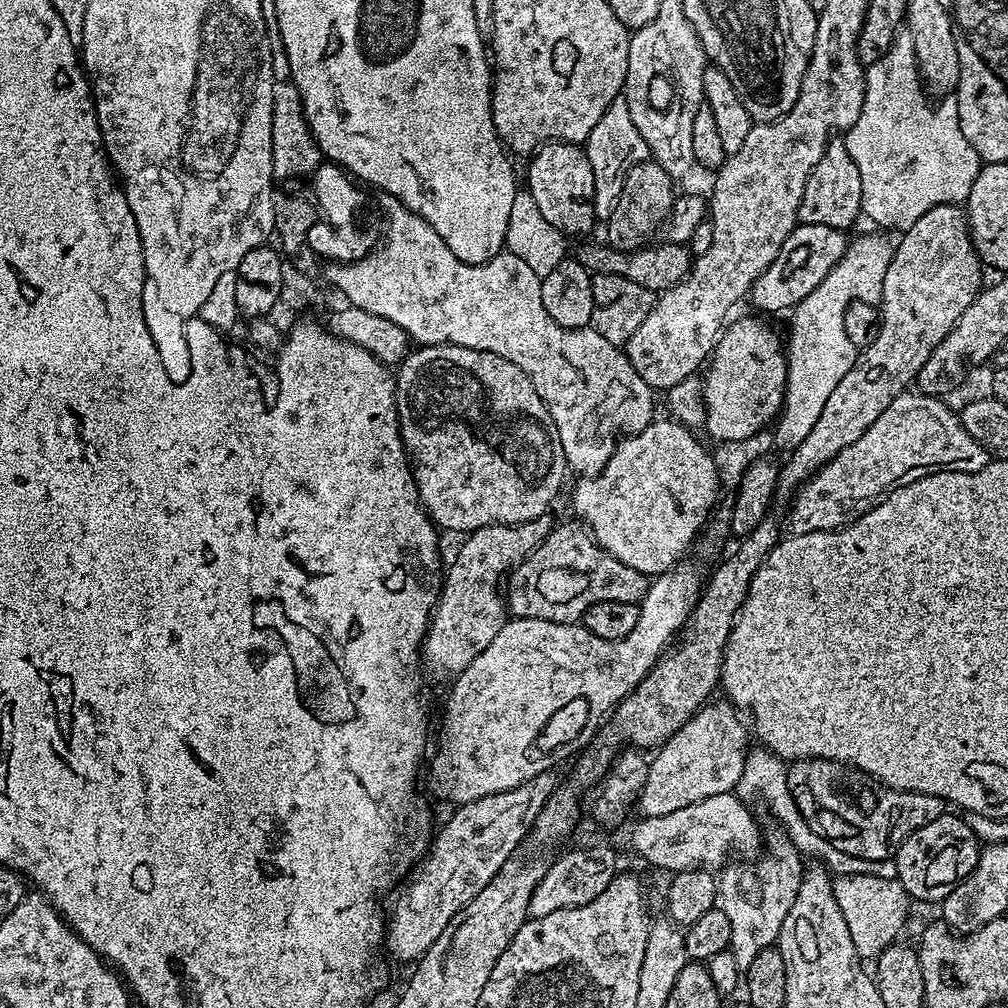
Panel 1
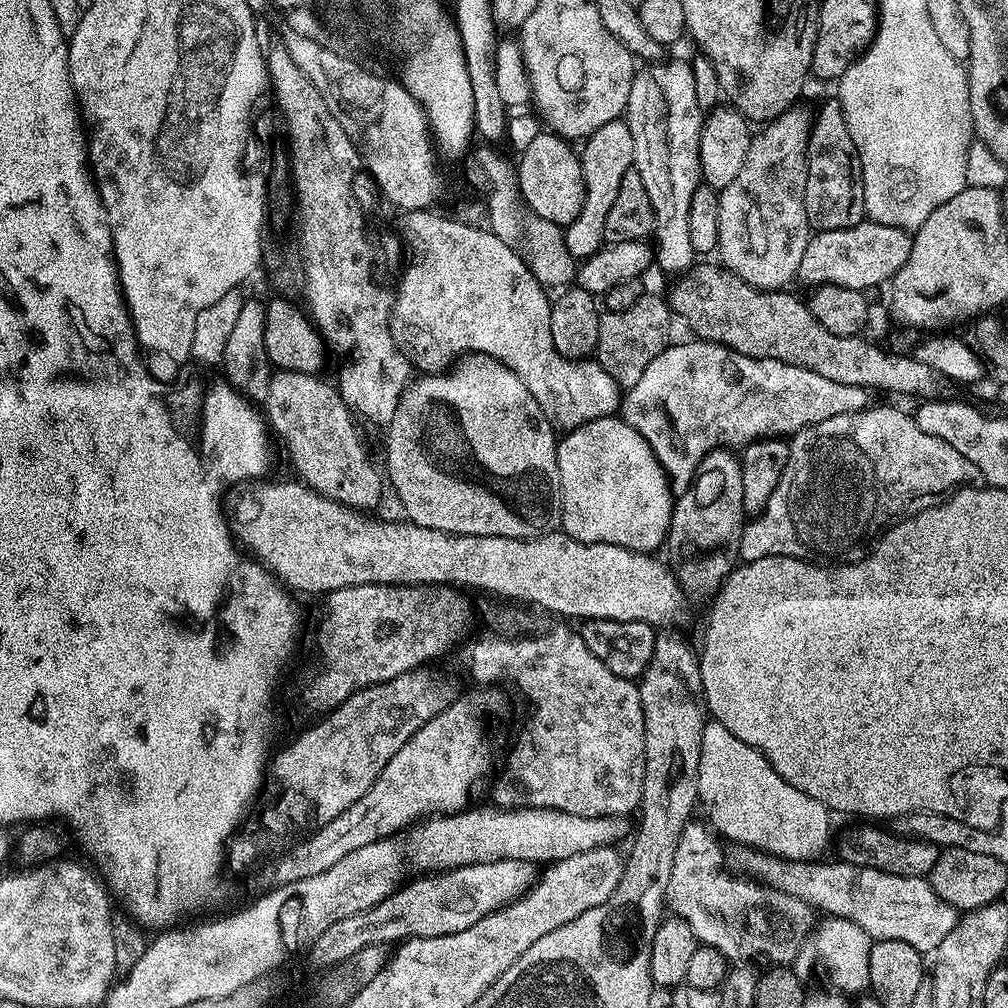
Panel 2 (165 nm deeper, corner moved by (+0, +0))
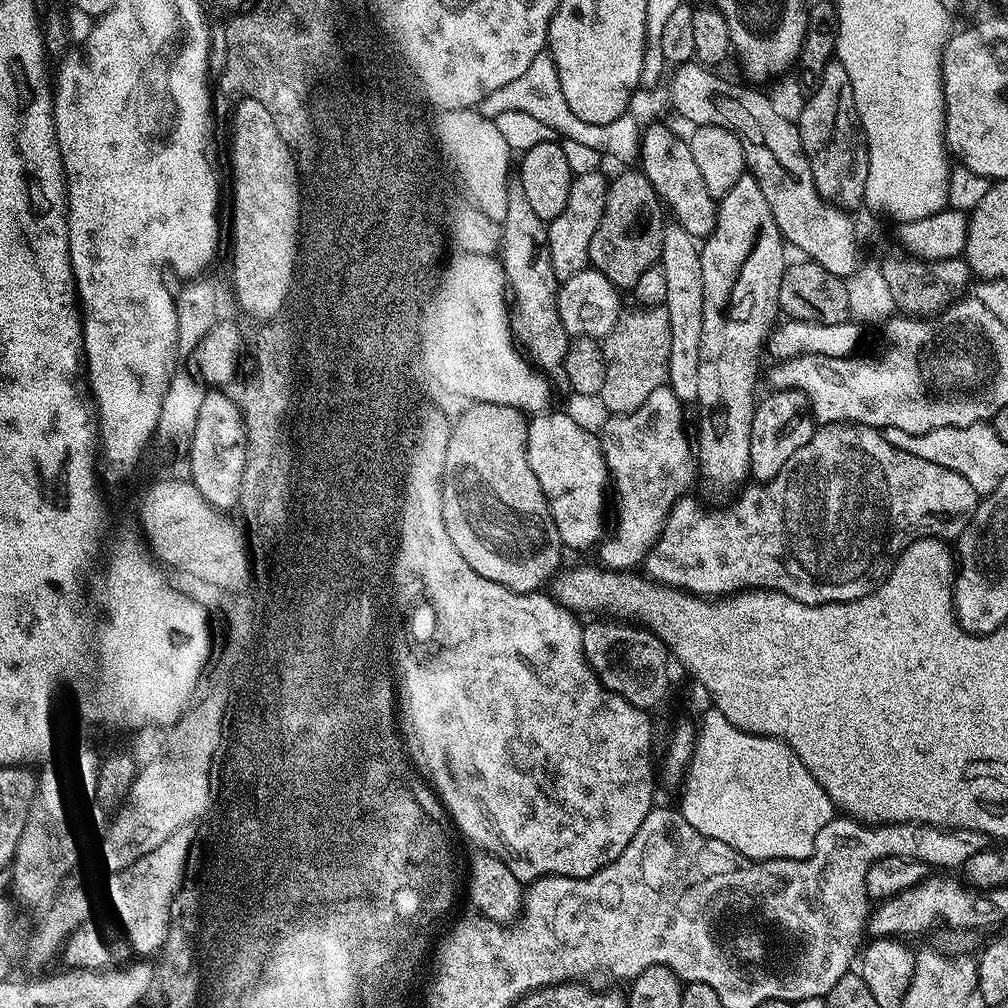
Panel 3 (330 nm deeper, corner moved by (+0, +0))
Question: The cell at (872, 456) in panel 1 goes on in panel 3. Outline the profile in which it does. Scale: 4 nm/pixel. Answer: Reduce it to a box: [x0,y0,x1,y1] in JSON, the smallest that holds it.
[672,422,982,604]

